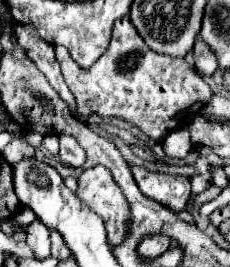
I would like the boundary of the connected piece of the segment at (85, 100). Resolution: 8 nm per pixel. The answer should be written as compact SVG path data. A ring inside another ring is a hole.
M127 16L117 20L107 52L91 68L79 68L65 46L55 46L55 58L75 96L79 122L89 118L91 112L101 118L123 118L157 144L161 144L169 132L187 126L213 96L197 70L183 58L169 58L147 48Z

